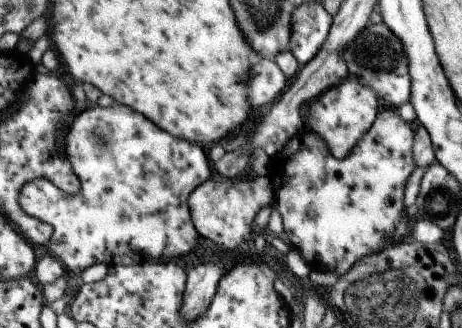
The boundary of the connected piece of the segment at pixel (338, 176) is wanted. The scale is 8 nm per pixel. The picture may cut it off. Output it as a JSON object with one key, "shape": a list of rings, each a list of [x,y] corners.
{"shape":[[[383,109],[374,126],[345,159],[336,158],[326,141],[307,129],[296,135],[283,152],[271,157],[268,175],[276,191],[275,207],[282,216],[283,231],[311,270],[330,271],[341,277],[359,260],[383,251],[389,243],[411,239],[416,218],[407,216],[405,185],[418,166],[414,158],[415,136],[416,131],[396,109]]]}

